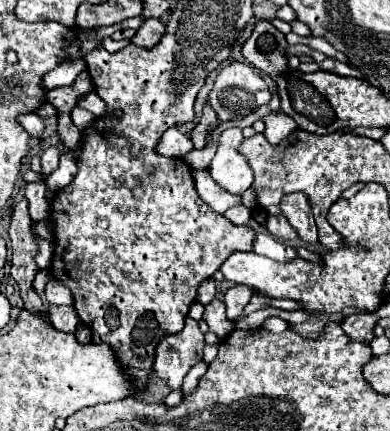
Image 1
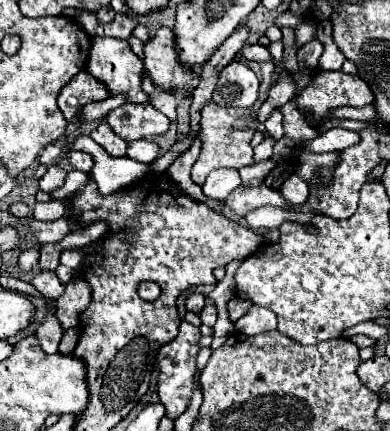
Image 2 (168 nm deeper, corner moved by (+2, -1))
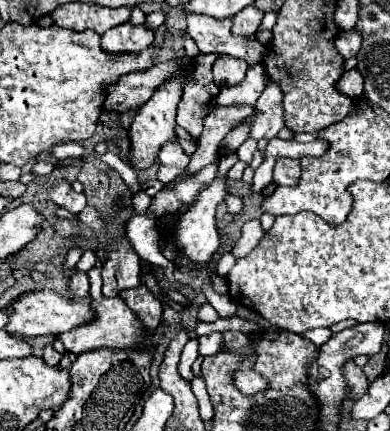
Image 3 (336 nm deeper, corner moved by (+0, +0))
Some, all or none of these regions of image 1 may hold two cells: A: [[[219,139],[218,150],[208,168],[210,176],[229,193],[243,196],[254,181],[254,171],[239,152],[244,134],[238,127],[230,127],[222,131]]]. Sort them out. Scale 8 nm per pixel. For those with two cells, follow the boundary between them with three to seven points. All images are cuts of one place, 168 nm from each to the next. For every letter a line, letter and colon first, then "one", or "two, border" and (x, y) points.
A: one

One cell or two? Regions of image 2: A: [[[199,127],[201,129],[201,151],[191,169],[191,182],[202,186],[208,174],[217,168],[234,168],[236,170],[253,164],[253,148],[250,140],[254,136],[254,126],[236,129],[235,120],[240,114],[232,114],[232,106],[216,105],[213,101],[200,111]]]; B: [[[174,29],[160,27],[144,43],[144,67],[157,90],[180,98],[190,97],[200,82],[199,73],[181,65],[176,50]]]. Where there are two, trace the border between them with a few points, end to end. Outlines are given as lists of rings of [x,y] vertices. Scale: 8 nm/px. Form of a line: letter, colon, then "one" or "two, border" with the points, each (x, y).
A: one
B: one

